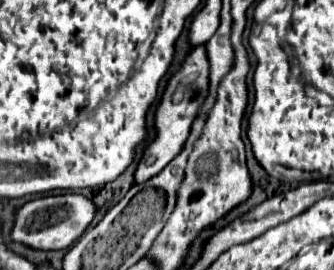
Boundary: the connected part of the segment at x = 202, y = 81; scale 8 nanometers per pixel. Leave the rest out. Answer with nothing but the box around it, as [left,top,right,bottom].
[134,45,208,183]

